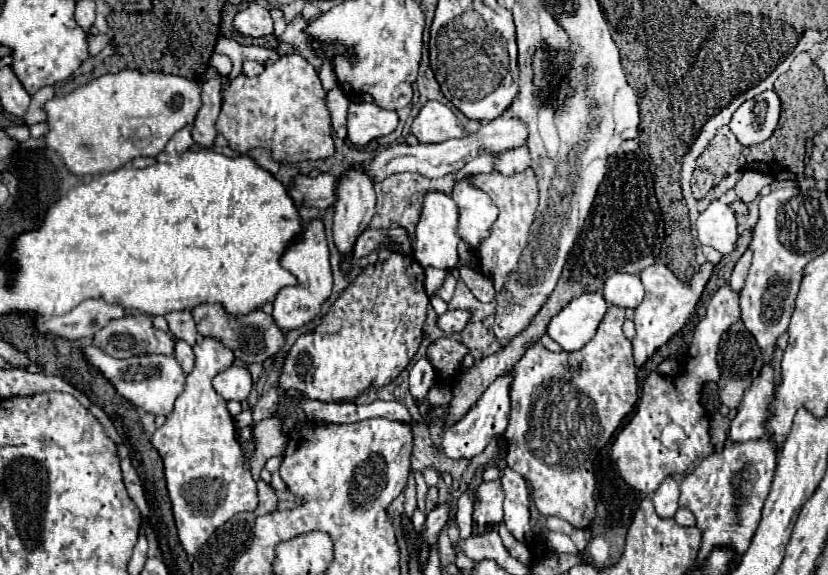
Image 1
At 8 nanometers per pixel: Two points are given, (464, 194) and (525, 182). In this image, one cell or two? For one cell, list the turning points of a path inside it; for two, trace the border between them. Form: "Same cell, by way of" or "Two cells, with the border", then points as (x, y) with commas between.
Two cells, with the border (468, 177), (470, 185), (486, 192), (489, 195), (490, 201), (493, 201), (493, 204), (498, 208), (497, 219), (493, 222), (490, 230)

